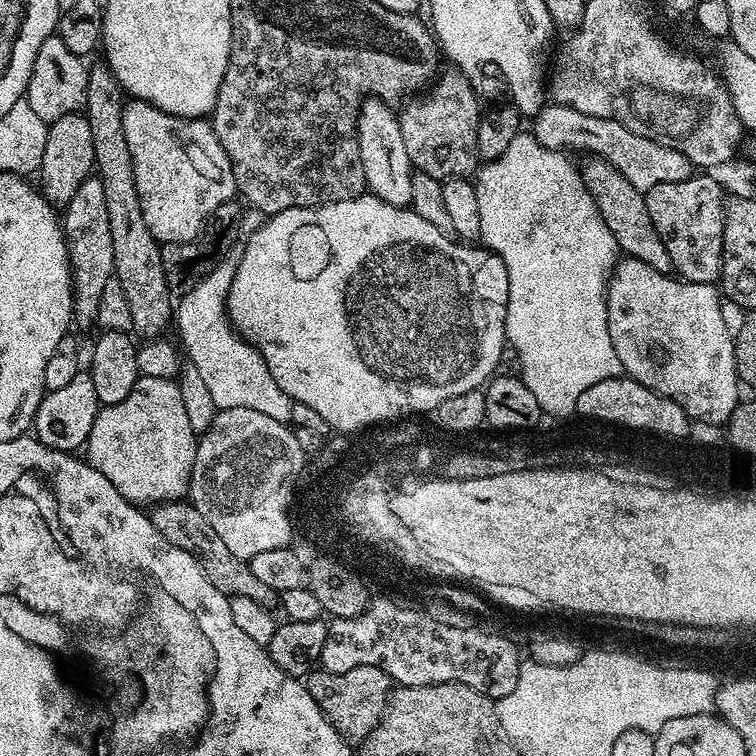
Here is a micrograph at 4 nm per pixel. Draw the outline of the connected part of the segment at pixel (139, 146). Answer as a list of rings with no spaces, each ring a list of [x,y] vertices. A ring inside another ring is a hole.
[[[132,98],[122,110],[122,130],[126,134],[126,146],[130,146],[134,178],[146,226],[150,226],[150,234],[154,234],[161,244],[181,244],[196,239],[210,214],[214,214],[222,202],[237,195],[230,158],[226,158],[226,150],[222,150],[222,142],[218,142],[207,119],[172,116],[150,102]]]

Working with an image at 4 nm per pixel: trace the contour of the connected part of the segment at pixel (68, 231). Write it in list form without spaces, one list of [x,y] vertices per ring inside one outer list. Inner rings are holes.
[[[99,175],[85,178],[74,190],[74,198],[63,205],[62,231],[68,245],[68,265],[72,267],[72,314],[75,327],[93,327],[98,314],[102,286],[114,278],[114,241],[110,239],[110,217],[106,214],[106,194],[102,191]],[[64,216],[64,220],[63,220]]]

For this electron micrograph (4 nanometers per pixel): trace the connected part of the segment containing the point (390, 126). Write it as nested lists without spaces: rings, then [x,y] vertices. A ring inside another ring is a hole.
[[[375,98],[365,99],[356,113],[354,139],[360,151],[360,165],[364,171],[367,191],[395,208],[411,205],[412,173],[410,158],[406,154],[406,142],[402,142],[400,121],[395,111],[391,112],[385,101]]]

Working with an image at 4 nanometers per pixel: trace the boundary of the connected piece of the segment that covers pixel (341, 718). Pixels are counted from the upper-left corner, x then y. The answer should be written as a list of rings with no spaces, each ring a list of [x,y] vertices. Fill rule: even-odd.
[[[354,666],[354,670],[346,670],[346,674],[313,670],[306,677],[306,687],[341,738],[359,746],[380,725],[394,682],[378,666]]]

